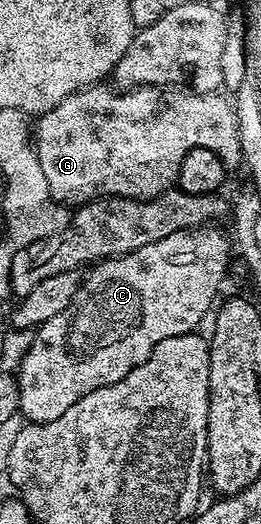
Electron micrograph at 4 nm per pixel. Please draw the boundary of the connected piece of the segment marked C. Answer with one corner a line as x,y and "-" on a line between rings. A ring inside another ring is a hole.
219,226
189,228
186,232
169,234
169,238
161,238
161,242
149,242
136,252
98,261
84,275
69,306
61,310
57,318
49,318
49,322
39,325
35,341
20,362
17,379
22,419
32,424
48,424
53,418
61,418
61,414
65,414
73,402
85,398
85,394
121,382
129,370
149,358
157,342
195,332
203,315
212,311
211,299
218,294
227,276
227,263
233,257
232,241
224,232

